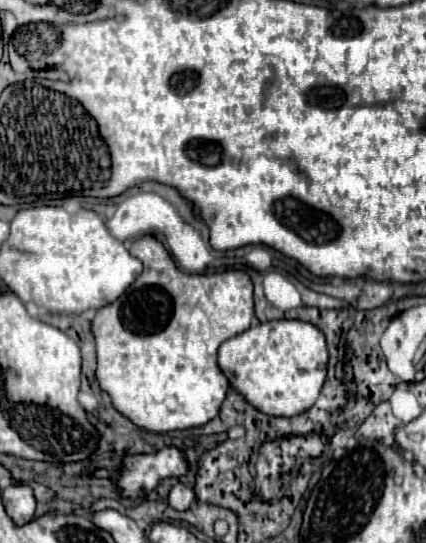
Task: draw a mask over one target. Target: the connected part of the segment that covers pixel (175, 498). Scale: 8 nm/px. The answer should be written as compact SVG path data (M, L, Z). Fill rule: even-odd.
M175 483L173 489L169 491L169 505L177 511L187 511L193 501L195 501L193 489L183 485L183 483Z

